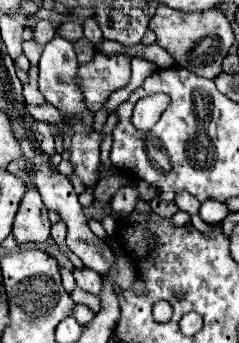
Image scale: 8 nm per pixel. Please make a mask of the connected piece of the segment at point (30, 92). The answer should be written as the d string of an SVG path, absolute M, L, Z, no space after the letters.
M31 64L28 71L28 82L23 85L23 96L28 104L43 105L46 103L43 95L39 91L38 74L39 67Z

